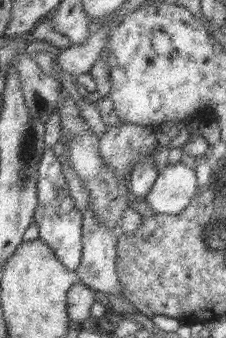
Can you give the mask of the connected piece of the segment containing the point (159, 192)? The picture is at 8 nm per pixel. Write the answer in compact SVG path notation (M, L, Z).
M168 163L148 190L146 204L156 214L177 214L192 203L198 190L194 167Z

